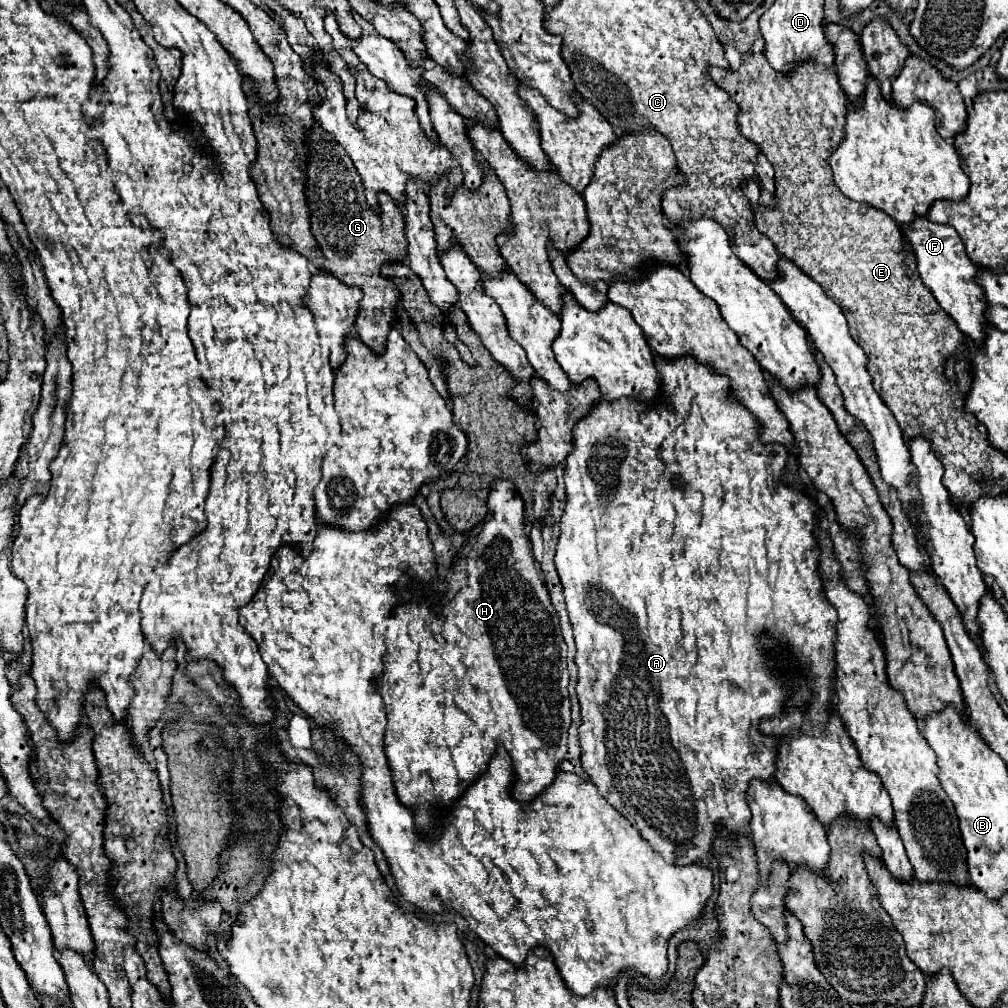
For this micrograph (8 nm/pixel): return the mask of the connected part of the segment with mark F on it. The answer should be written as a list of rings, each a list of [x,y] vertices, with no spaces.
[[[916,216],[910,224],[902,226],[902,236],[906,244],[912,248],[912,254],[916,258],[916,270],[922,282],[926,284],[926,288],[930,288],[938,304],[954,318],[958,328],[976,344],[982,344],[984,324],[986,324],[986,318],[984,318],[986,296],[984,296],[984,290],[974,282],[976,264],[964,252],[964,244],[958,232],[948,224],[934,224],[928,218]]]

